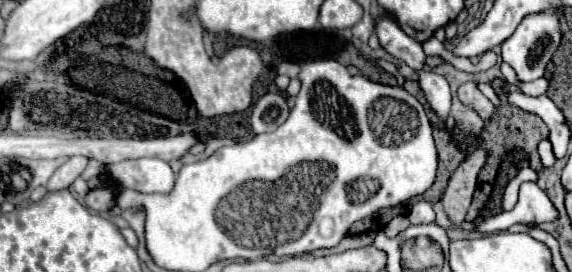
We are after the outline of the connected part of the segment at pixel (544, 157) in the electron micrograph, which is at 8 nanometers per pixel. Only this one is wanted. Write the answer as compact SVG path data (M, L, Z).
M548 139L539 143L539 155L541 155L541 161L545 161L545 168L550 168L556 162L552 151L552 145Z

